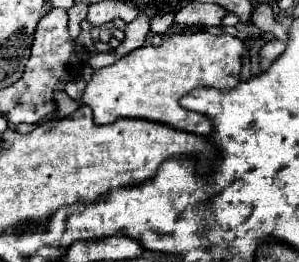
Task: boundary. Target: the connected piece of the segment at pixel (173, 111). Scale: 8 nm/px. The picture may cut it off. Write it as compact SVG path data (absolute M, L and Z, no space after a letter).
M197 31L167 35L159 47L143 45L113 65L93 71L91 81L81 93L81 101L93 109L93 121L97 125L109 125L119 117L145 119L207 137L211 135L211 121L205 115L197 115L179 107L179 99L203 85L217 89L235 87L239 83L243 53L243 41L227 33L211 35Z

